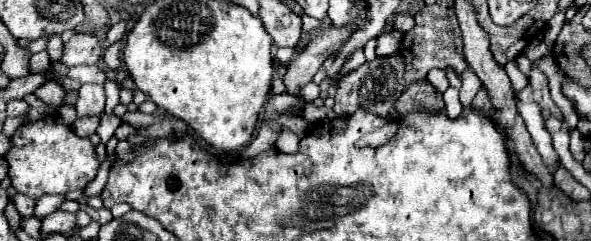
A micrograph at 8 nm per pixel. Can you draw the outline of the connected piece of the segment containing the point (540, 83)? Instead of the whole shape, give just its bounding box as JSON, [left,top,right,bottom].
[530,67,564,121]

